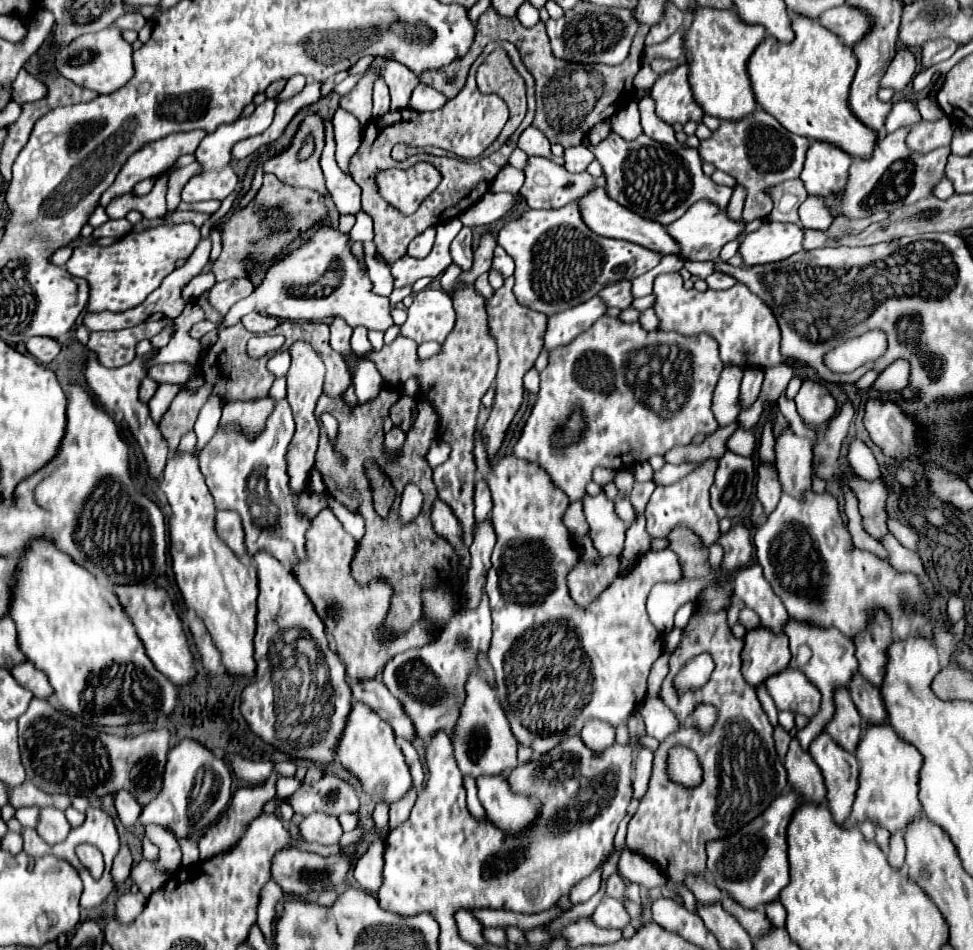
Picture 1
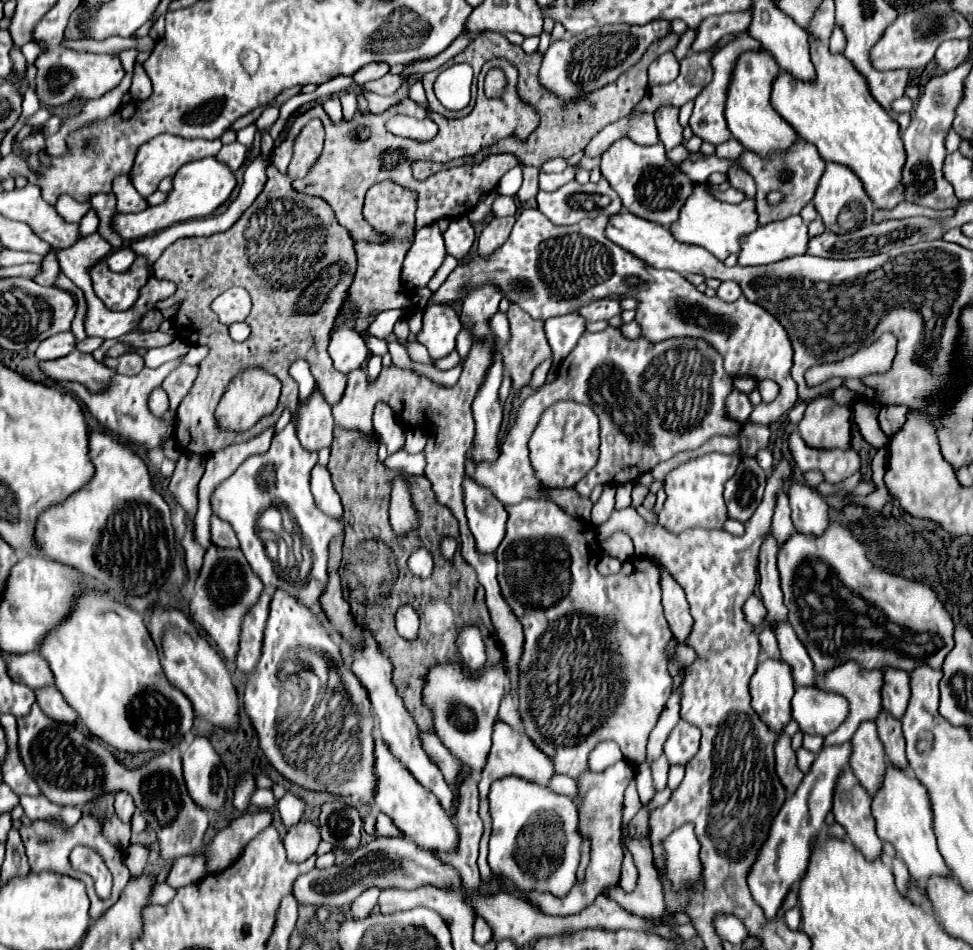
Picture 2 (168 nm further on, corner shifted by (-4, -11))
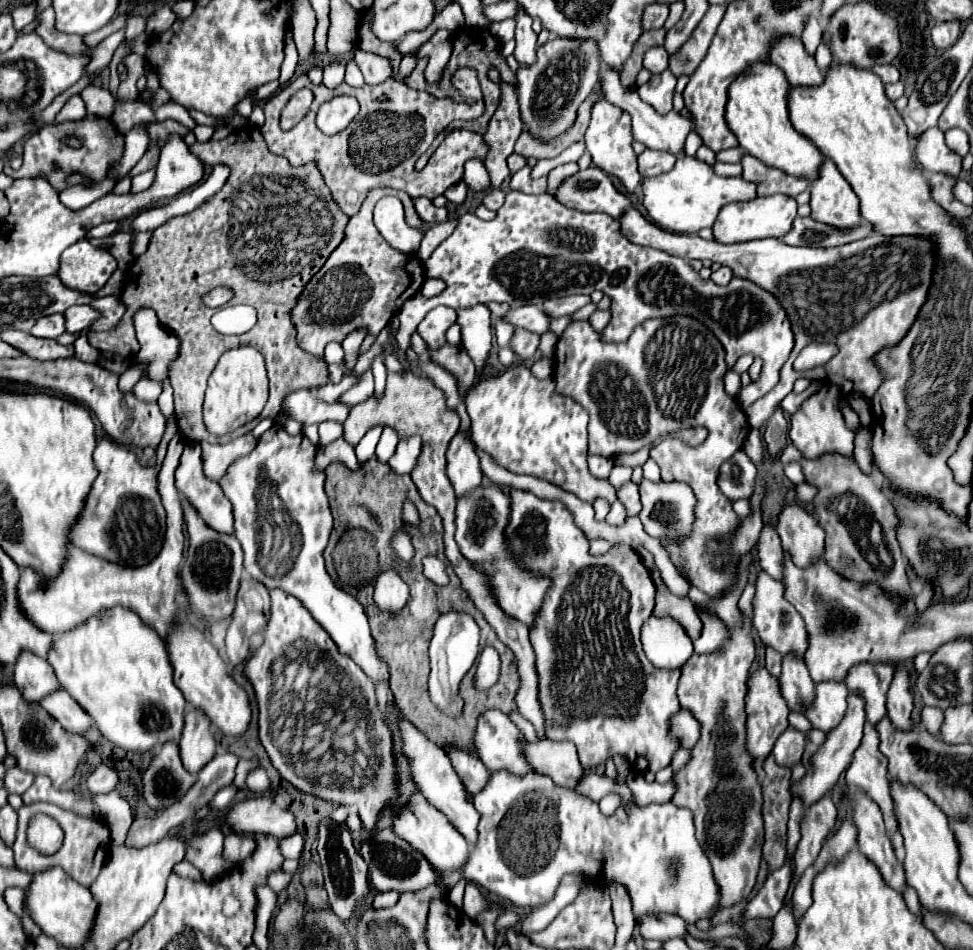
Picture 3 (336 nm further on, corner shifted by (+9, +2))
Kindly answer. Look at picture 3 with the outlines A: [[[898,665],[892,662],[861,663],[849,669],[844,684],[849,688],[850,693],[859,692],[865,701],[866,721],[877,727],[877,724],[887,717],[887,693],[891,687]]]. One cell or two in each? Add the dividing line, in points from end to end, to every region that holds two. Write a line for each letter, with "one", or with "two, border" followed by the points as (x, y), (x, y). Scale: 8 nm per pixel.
A: one

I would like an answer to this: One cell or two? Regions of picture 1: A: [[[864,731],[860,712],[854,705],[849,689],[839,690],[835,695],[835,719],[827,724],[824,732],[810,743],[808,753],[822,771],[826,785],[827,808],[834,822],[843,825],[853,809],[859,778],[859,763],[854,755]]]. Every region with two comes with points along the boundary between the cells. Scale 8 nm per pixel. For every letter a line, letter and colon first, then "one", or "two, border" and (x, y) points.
A: two, border (824, 731), (839, 745), (853, 754)

